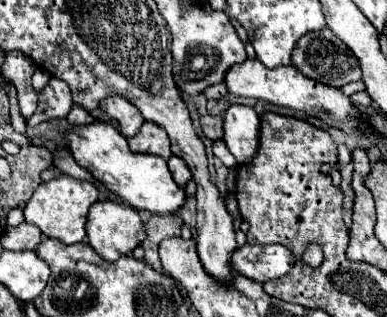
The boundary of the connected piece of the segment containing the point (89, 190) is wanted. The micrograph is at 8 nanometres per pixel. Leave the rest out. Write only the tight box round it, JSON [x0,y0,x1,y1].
[25,173,99,245]

